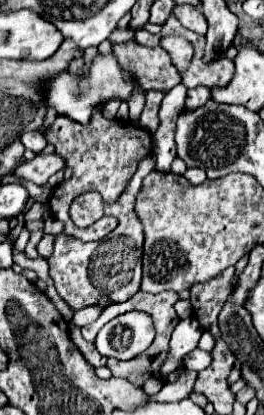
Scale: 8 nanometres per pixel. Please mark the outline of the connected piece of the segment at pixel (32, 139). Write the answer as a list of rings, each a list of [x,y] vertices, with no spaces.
[[[25,132],[25,134],[21,136],[21,142],[23,142],[23,146],[25,146],[27,150],[33,150],[35,154],[43,152],[43,148],[47,146],[45,136],[39,134],[39,132]]]

